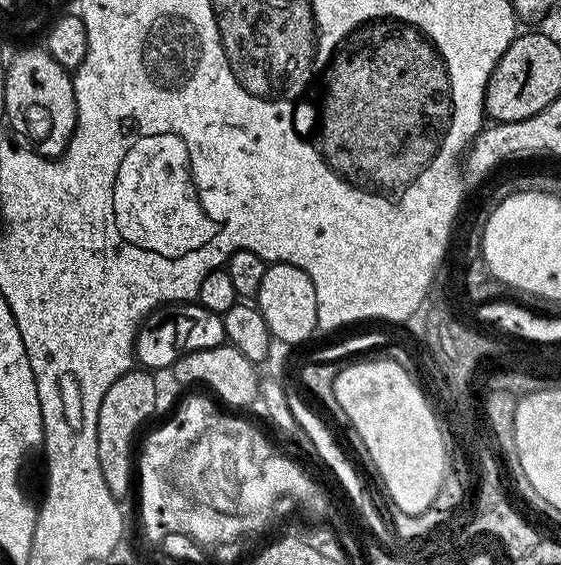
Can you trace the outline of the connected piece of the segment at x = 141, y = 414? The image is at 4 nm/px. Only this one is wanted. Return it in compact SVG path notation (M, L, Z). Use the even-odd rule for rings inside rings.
M131 370L115 382L111 382L111 390L103 394L103 406L99 406L99 422L97 423L97 441L99 442L99 466L103 466L103 478L111 494L124 498L129 492L129 483L135 480L135 448L133 439L137 431L144 426L145 420L153 416L157 408L157 380L152 371Z

